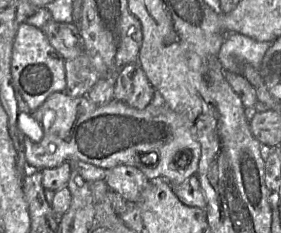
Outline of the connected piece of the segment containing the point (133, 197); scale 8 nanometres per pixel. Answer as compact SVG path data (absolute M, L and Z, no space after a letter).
M118 165L106 171L105 182L129 204L137 205L150 180L136 167Z

